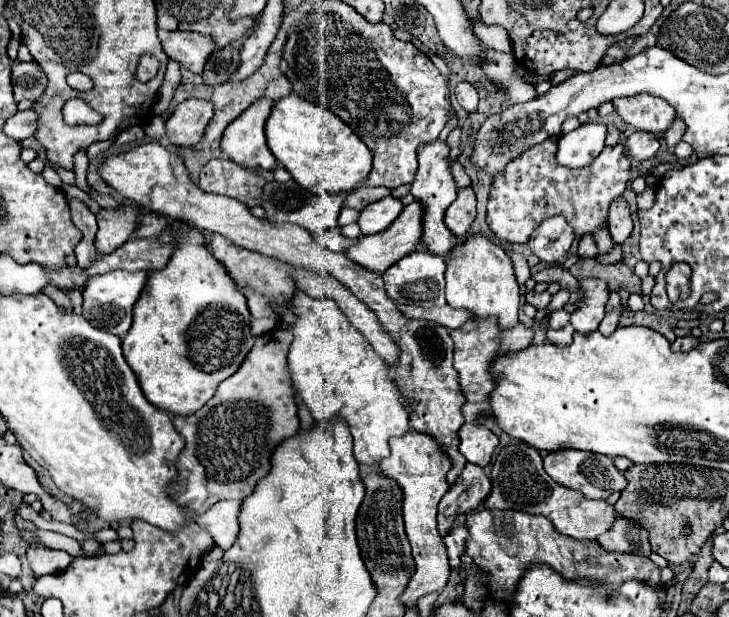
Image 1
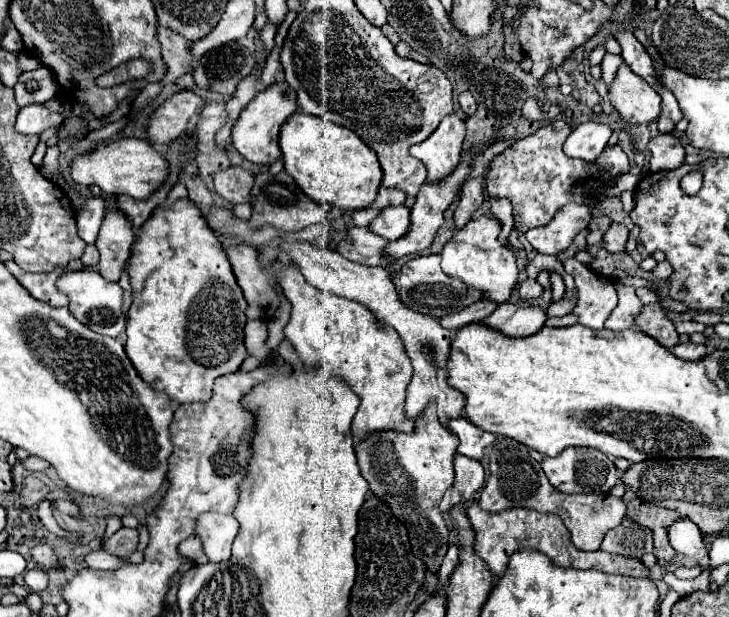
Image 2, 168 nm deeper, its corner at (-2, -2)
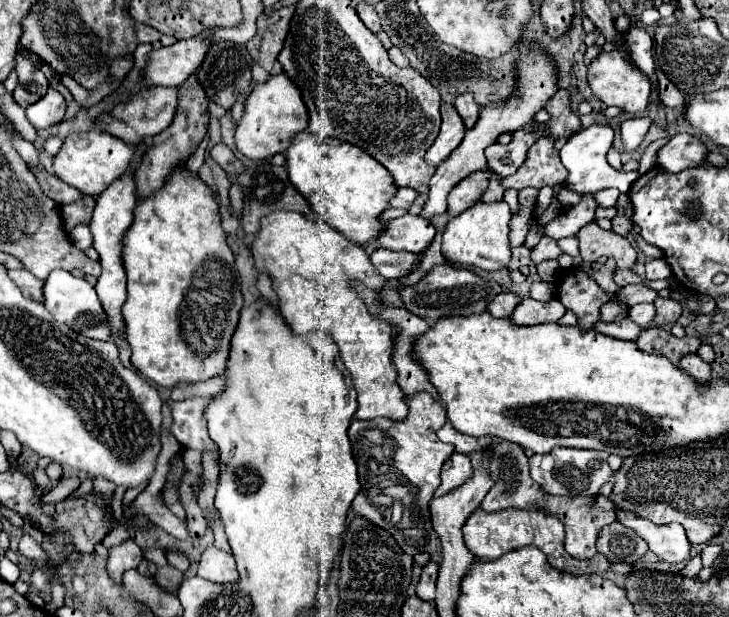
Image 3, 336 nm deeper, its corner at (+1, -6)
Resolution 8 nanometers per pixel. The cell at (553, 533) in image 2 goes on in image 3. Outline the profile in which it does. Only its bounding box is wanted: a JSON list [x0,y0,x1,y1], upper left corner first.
[462,509,610,575]

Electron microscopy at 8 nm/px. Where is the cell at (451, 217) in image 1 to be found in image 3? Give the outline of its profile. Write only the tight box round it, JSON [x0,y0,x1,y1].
[448,171,490,217]

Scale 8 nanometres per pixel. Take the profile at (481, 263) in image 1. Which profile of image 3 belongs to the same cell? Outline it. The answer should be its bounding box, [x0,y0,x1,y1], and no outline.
[442,201,512,271]

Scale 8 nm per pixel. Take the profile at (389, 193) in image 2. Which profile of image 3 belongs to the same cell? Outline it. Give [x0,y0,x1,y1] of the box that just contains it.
[390,187,416,209]

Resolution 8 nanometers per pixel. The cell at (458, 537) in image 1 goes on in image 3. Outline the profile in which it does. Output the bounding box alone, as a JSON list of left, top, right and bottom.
[416,563,438,601]

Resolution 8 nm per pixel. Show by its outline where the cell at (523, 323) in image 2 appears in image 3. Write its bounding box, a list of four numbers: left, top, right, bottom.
[508,299,566,327]

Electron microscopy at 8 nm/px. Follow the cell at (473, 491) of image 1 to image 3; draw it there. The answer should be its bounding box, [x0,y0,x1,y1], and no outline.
[434,453,474,495]

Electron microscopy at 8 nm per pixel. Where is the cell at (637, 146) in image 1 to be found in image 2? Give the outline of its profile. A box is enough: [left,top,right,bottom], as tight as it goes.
[649,135,685,171]

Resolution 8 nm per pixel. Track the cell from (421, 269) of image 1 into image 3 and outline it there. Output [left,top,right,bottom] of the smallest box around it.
[400,265,502,323]

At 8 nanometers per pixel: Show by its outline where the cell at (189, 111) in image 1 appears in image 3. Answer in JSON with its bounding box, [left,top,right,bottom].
[100,87,178,145]

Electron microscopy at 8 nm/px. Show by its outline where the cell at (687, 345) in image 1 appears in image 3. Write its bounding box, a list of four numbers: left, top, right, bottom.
[678,355,710,381]

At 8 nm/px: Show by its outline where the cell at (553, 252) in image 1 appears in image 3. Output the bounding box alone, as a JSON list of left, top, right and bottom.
[544,195,596,239]

